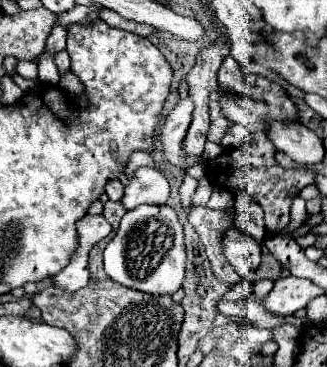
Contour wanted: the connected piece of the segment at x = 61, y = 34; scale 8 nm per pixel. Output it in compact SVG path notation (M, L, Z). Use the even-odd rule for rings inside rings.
M57 25L57 27L51 31L45 49L47 49L49 53L61 51L61 49L65 49L65 41L67 41L67 27L65 27L65 25Z

